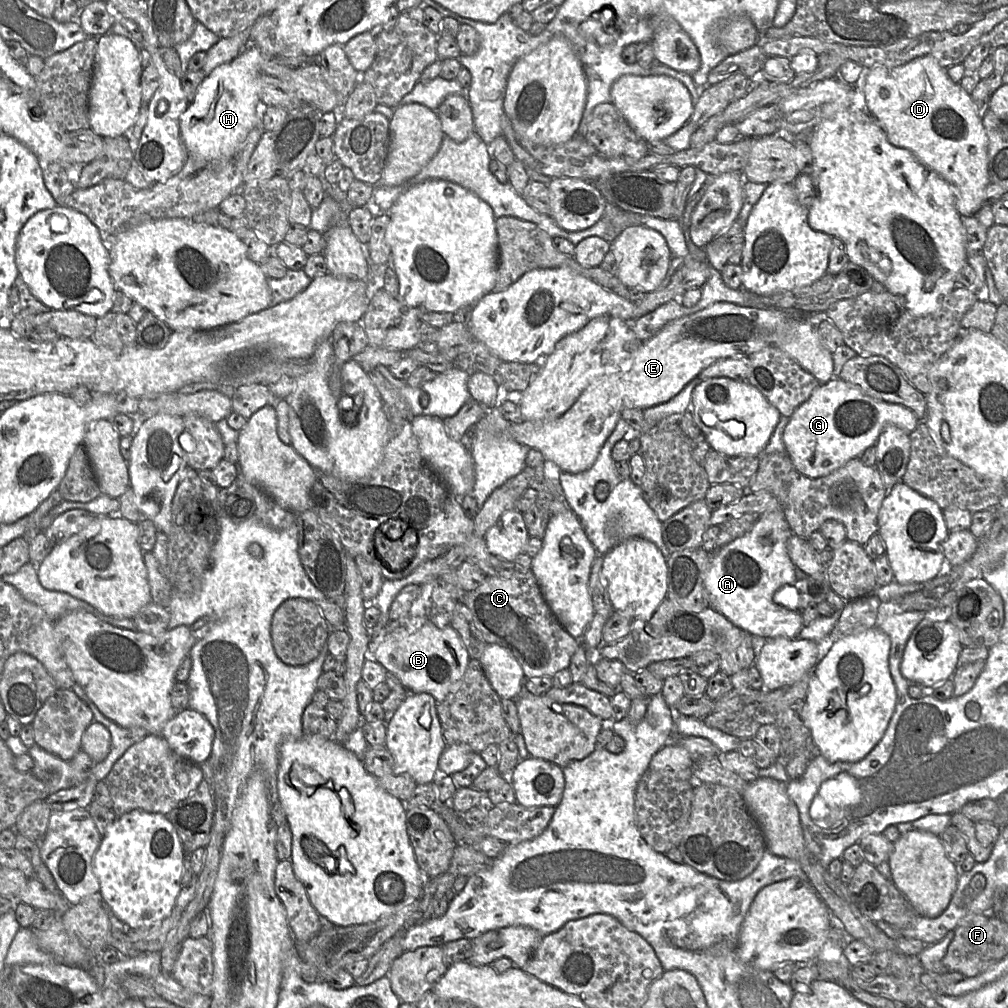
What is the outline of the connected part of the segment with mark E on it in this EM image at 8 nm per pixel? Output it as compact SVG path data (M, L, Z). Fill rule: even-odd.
M716 302L710 307L676 319L662 328L652 338L643 341L631 362L622 370L604 375L591 383L562 416L548 421L511 423L510 436L517 442L538 449L546 460L555 463L568 473L580 473L593 466L608 437L614 431L622 412L626 409L645 409L667 402L677 395L702 370L714 362L733 357L749 357L772 345L775 332L788 319L786 312L771 307L747 307L730 302Z

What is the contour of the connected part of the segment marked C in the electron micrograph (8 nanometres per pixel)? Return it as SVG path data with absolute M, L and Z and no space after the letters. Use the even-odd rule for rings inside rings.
M531 569L518 572L510 578L488 576L472 591L460 588L464 593L461 600L471 610L485 641L510 650L522 667L526 679L553 677L569 667L579 640L571 636L552 613Z

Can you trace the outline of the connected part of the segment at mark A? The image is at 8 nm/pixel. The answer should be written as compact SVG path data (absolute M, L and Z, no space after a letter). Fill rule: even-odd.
M775 510L760 515L753 528L746 535L734 539L730 543L711 553L710 562L704 576L704 588L709 598L709 606L722 613L736 627L750 633L751 635L760 636L766 639L773 639L780 636L787 637L789 639L797 638L803 628L801 611L791 610L775 601L775 594L781 588L790 587L791 589L793 588L792 584L795 580L797 580L795 575L795 565L791 561L786 548L787 540L792 534L793 532L786 520L783 510Z

